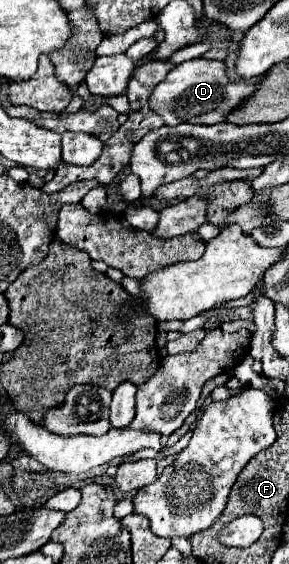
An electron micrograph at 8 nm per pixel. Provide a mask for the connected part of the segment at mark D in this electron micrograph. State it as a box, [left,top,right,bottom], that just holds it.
[149,58,257,126]

